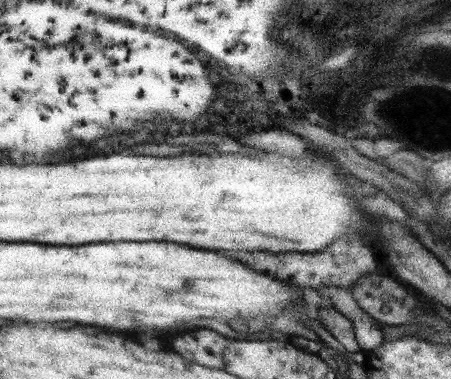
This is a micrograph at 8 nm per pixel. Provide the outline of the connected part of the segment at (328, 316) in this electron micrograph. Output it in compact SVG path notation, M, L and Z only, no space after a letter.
M322 304L320 305L320 314L322 314L323 325L343 345L348 354L364 352L356 340L355 329L350 319L333 308L326 309Z

